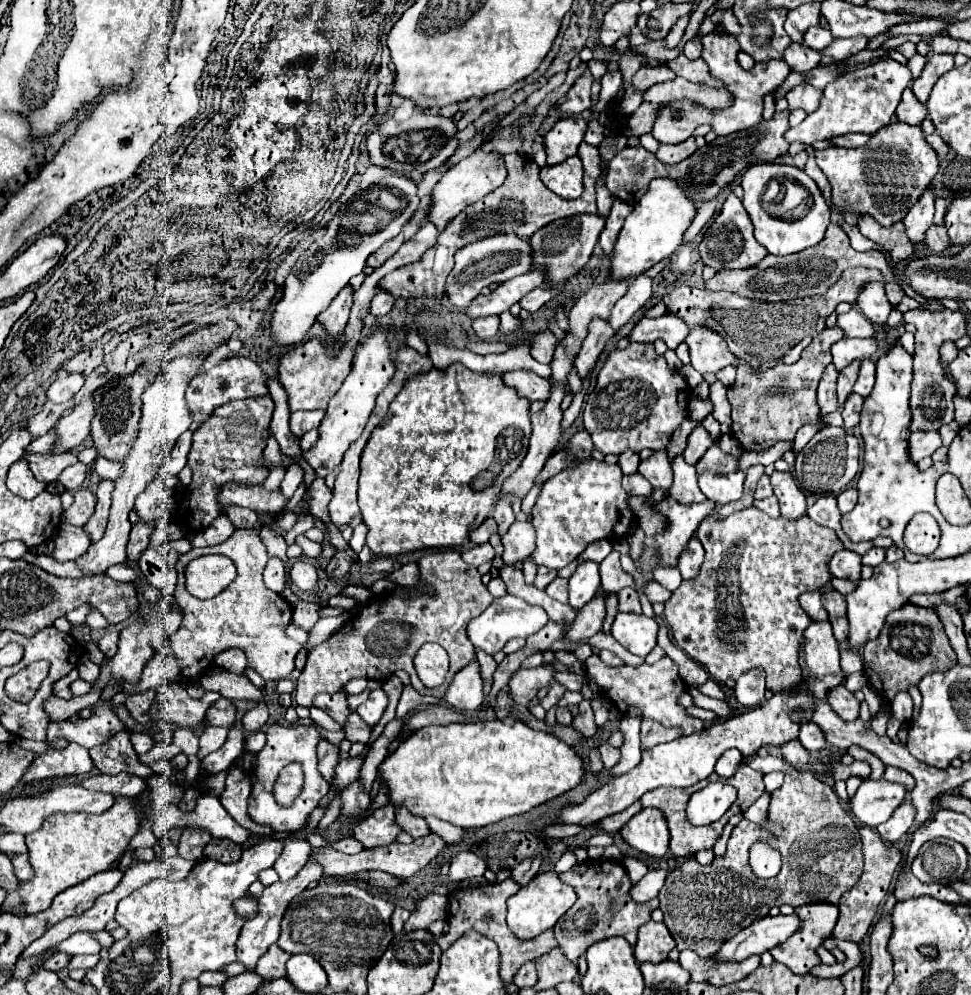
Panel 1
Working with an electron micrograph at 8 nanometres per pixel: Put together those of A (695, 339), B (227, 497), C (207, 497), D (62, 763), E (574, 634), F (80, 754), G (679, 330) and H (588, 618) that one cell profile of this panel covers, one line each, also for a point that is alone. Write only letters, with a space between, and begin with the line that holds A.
A
B
C
D F
E H
G

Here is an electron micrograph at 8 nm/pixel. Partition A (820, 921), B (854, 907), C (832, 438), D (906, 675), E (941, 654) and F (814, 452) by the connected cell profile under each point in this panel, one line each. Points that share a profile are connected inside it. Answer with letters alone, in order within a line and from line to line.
A
B
C F
D E

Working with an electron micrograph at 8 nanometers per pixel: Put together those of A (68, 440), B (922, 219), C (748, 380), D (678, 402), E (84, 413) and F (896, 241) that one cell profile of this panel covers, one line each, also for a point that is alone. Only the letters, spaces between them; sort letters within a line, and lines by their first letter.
A E
B
C
D
F

